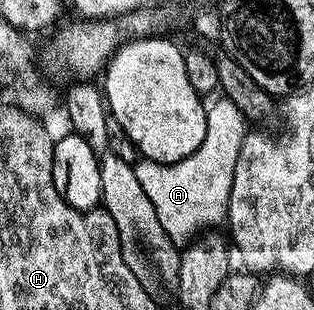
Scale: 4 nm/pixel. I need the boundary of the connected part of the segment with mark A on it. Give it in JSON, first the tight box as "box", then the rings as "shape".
{"box":[133,96,248,248],"shape":[[[225,96],[215,97],[214,100],[208,106],[204,140],[200,148],[192,152],[192,156],[172,164],[145,160],[133,164],[140,188],[144,188],[148,200],[152,200],[152,208],[156,208],[156,220],[160,220],[160,228],[164,228],[168,240],[172,240],[172,244],[179,248],[185,247],[199,232],[217,227],[214,226],[217,222],[227,221],[236,156],[240,156],[240,144],[248,129],[248,119]]]}

